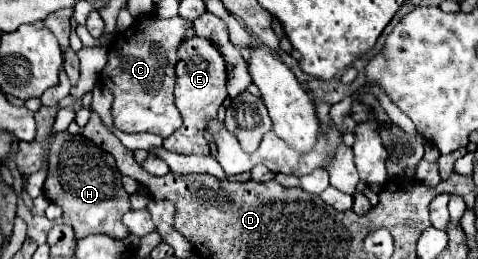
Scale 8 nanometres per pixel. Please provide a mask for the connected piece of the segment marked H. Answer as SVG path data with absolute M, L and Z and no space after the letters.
M41 108L35 112L36 136L33 142L19 142L17 166L23 174L33 174L43 166L43 154L49 150L49 174L45 182L45 196L63 208L63 222L71 224L77 238L87 238L91 234L107 234L111 238L123 240L129 232L121 224L121 216L131 210L129 194L123 190L121 172L109 152L95 146L81 134L73 136L69 132L53 134L51 126L57 108Z

